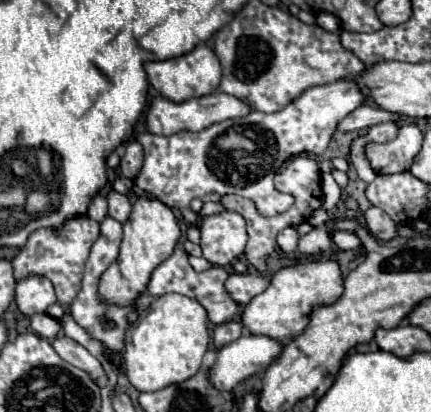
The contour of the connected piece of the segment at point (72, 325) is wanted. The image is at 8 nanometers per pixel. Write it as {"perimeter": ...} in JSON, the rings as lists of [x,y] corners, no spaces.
{"perimeter":[[[68,311],[62,315],[60,321],[62,321],[62,327],[64,327],[64,333],[66,333],[70,339],[74,339],[74,341],[78,341],[80,345],[84,345],[84,347],[86,347],[92,355],[96,355],[104,365],[108,363],[108,361],[104,359],[104,355],[102,355],[102,343],[100,343],[100,345],[98,345],[98,341],[94,343],[94,339],[90,339],[90,335],[70,317]]]}

